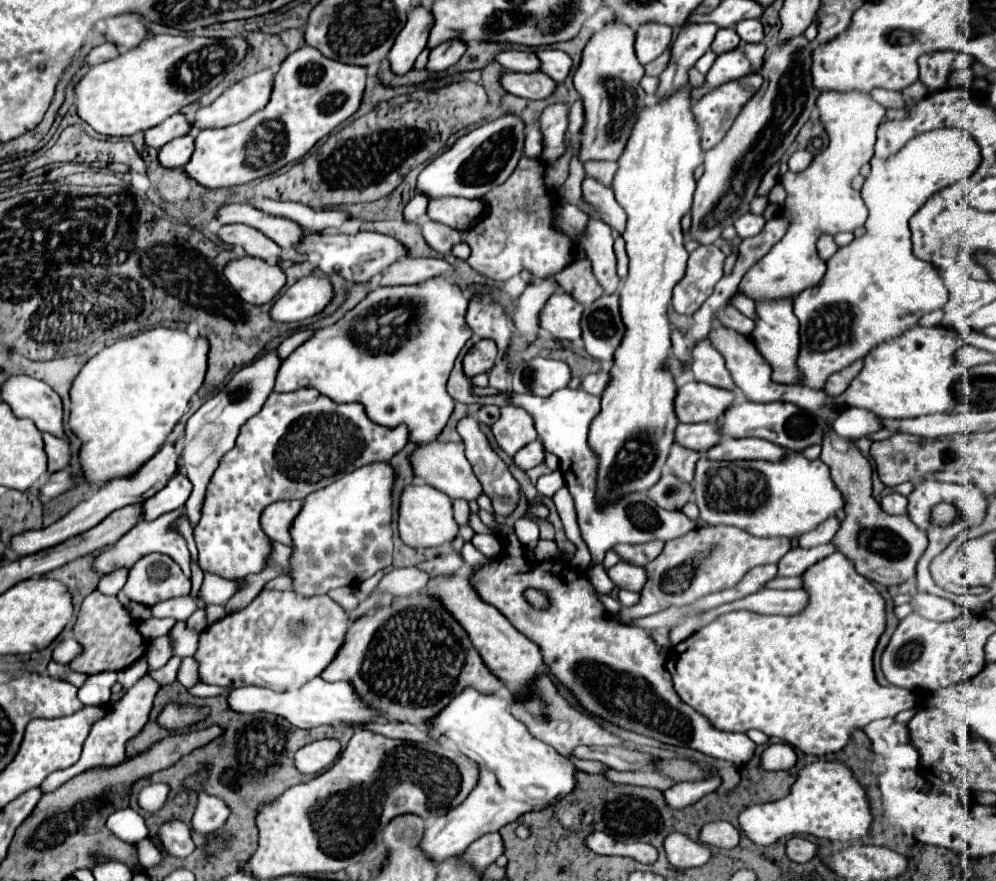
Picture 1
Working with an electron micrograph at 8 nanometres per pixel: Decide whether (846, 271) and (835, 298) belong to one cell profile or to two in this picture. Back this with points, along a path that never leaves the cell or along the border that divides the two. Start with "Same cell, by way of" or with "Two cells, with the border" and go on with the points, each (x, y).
Same cell, by way of (847, 285)

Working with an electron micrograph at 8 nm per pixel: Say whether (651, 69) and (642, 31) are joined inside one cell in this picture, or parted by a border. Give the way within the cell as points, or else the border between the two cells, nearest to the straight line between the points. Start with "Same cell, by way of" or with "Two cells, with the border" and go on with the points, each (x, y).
Two cells, with the border (644, 65), (654, 62), (659, 56), (661, 56), (661, 54), (663, 54), (663, 52), (667, 48), (670, 47)

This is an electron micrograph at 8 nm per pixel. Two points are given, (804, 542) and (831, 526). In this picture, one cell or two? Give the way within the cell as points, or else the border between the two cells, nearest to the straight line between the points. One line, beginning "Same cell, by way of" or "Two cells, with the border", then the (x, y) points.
Same cell, by way of (819, 537)

